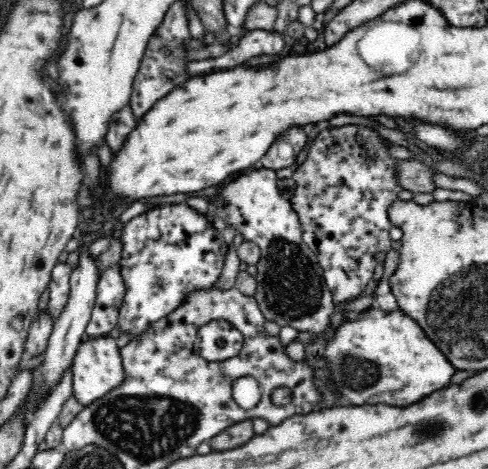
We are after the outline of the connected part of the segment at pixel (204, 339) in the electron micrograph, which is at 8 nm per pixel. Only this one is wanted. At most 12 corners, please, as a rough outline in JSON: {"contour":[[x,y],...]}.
{"contour":[[214,320],[199,329],[192,352],[210,362],[238,356],[242,333]]}

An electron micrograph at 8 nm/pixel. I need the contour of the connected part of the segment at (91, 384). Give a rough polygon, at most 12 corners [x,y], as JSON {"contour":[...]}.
{"contour":[[84,337],[70,368],[72,396],[85,407],[120,386],[116,339]]}

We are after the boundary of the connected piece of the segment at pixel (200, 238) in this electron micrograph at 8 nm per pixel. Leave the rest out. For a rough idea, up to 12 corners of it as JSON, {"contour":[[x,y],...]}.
{"contour":[[166,204],[124,225],[117,326],[130,340],[211,289],[227,249]]}

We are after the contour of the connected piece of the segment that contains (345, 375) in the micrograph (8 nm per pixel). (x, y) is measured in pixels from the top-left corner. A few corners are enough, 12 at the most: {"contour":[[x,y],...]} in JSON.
{"contour":[[401,311],[344,321],[332,395],[408,406],[456,369]]}

